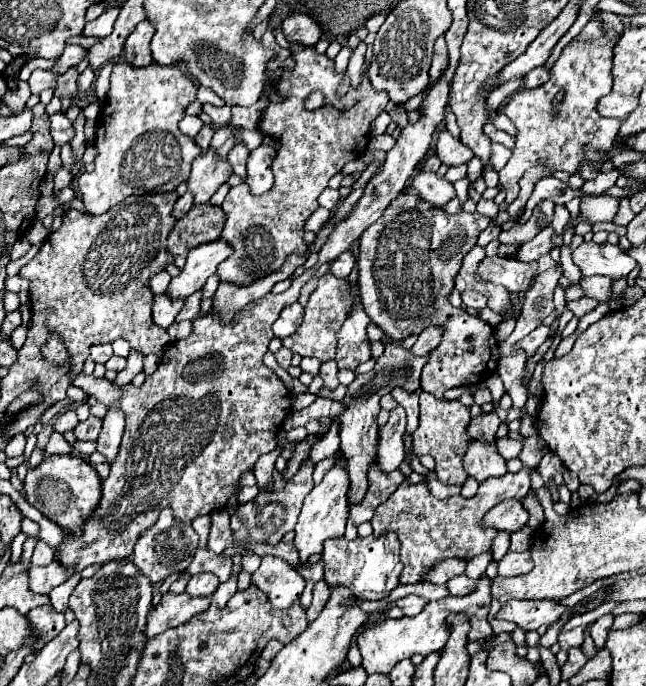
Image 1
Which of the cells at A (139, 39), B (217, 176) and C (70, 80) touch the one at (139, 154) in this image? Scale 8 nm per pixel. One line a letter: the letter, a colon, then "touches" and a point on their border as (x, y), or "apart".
A: touches (138, 67)
B: touches (191, 166)
C: apart

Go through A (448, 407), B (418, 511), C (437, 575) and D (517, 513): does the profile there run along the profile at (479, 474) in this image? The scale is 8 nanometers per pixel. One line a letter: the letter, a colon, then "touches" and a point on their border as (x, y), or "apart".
A: touches (462, 458)
B: touches (492, 476)
C: apart
D: apart

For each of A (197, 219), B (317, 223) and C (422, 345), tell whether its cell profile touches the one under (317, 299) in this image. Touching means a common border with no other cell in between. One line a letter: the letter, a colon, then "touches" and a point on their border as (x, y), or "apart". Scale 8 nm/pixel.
A: apart
B: apart
C: apart

